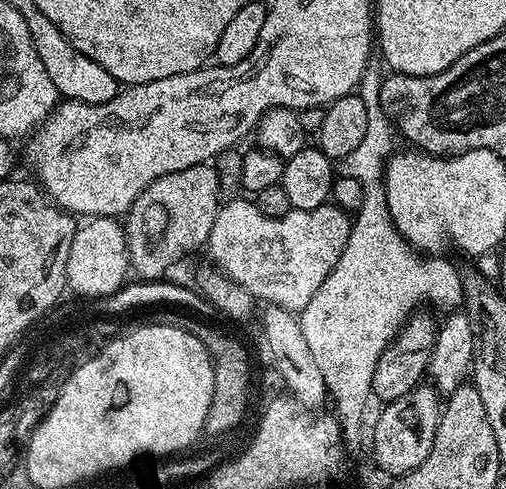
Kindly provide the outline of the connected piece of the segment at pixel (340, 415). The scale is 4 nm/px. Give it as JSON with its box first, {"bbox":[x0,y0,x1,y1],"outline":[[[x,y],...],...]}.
{"bbox":[300,66,460,446],"outline":[[[374,66],[367,67],[356,94],[362,99],[364,106],[368,106],[368,127],[360,146],[356,146],[336,164],[341,175],[356,178],[360,186],[364,186],[364,202],[353,217],[344,254],[340,254],[340,262],[332,266],[332,274],[324,278],[320,290],[312,294],[312,302],[308,302],[308,306],[300,312],[305,341],[316,358],[316,365],[320,366],[332,404],[334,400],[333,411],[341,424],[342,438],[350,446],[362,436],[362,415],[366,412],[366,403],[372,400],[372,378],[376,374],[376,362],[380,362],[382,351],[417,309],[414,307],[426,299],[430,299],[438,308],[446,308],[445,310],[457,309],[460,304],[460,272],[448,261],[438,260],[442,258],[423,258],[419,255],[411,244],[403,240],[390,217],[386,201],[386,162],[396,148],[396,129],[380,106],[381,85],[382,80]]]}

